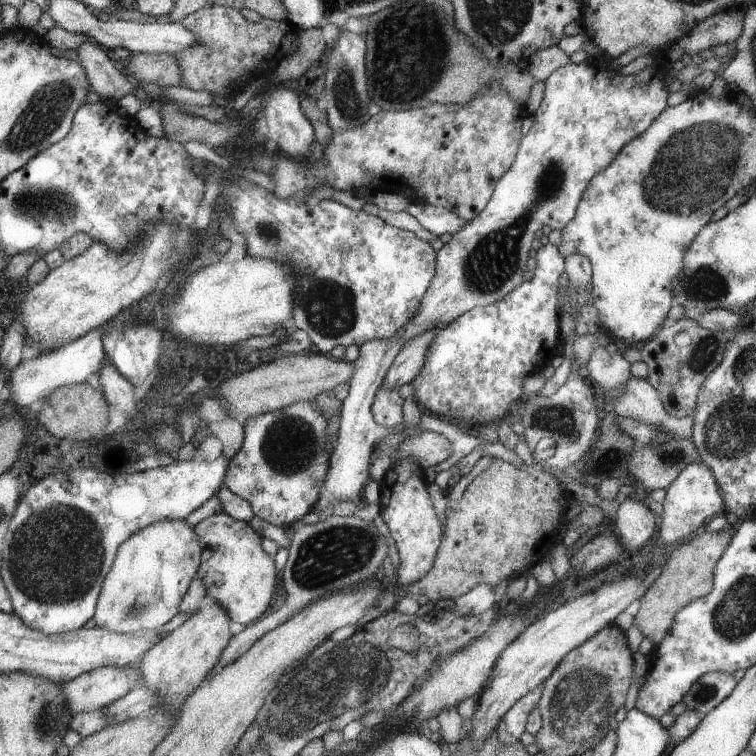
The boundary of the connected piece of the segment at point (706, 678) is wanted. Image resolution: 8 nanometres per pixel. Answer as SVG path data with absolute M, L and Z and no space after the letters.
M721 671L705 673L693 683L681 701L687 710L700 714L702 719L704 714L731 694L736 684L737 680L732 674Z

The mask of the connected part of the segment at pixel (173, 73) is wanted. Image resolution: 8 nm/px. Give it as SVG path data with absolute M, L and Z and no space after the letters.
M134 53L123 72L134 83L153 83L163 88L180 86L177 61L169 53Z

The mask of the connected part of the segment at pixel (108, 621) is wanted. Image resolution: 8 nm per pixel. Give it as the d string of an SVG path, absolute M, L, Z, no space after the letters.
M163 519L133 533L119 546L115 562L101 585L99 600L96 601L96 610L92 616L95 624L114 633L130 633L161 627L178 612L178 606L189 584L196 578L197 564L201 562L199 554L201 547L196 541L196 533L185 520Z

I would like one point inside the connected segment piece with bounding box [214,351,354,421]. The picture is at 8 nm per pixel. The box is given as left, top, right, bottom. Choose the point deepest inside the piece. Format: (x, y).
(291, 377)

